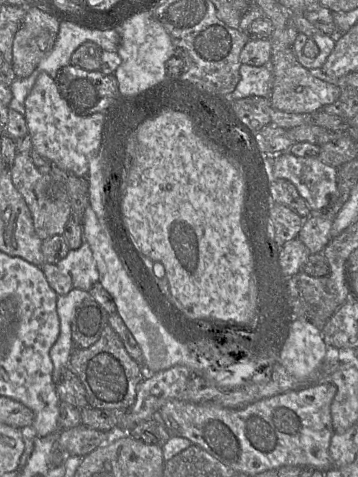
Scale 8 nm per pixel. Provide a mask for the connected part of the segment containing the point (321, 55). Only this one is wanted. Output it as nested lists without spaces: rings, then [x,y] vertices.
[[[323,32],[312,36],[298,33],[293,43],[293,52],[299,63],[306,69],[319,72],[335,47],[336,35]]]

